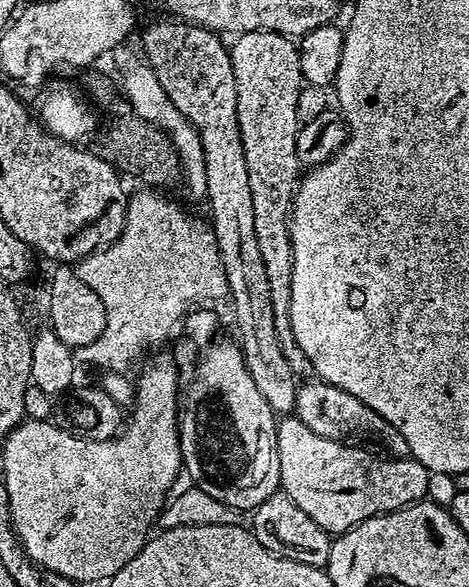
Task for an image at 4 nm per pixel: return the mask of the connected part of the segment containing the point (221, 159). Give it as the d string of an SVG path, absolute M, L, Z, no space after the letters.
M172 16L161 17L145 28L142 54L154 76L158 76L158 84L162 84L162 92L166 92L170 104L174 104L174 108L186 116L202 140L206 199L212 205L210 223L229 282L232 310L236 313L235 337L244 353L244 363L250 376L254 376L254 384L258 384L258 392L266 396L266 404L270 404L278 416L288 416L296 409L295 400L302 382L290 369L274 328L274 308L271 307L266 264L263 263L254 234L253 197L239 134L238 97L229 47L224 46L225 39L212 30Z

